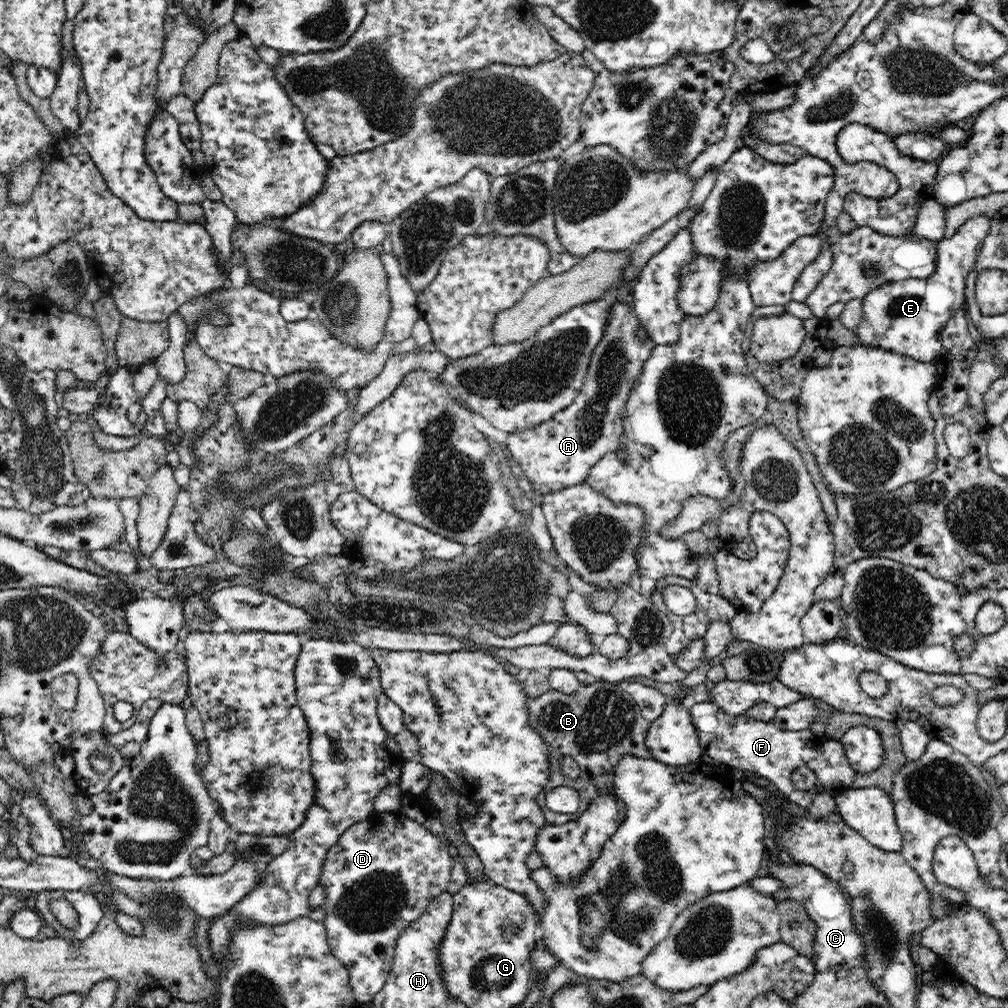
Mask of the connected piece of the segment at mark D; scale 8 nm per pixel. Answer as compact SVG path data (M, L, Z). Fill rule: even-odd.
M398 811L396 813L374 813L368 819L358 822L356 825L352 825L339 839L339 842L335 846L332 846L332 848L328 850L328 853L326 853L319 880L319 885L324 889L326 899L323 904L323 908L326 910L326 918L324 918L323 925L325 926L331 953L348 969L349 983L356 1001L363 1004L373 1001L373 996L379 990L382 990L392 970L395 944L397 943L397 938L400 936L400 933L408 925L421 917L435 897L447 891L455 863L455 859L449 850L450 847L448 847L448 843L446 843L442 837L438 838L436 834L432 834L432 832L427 830L422 824L408 818L408 816Z

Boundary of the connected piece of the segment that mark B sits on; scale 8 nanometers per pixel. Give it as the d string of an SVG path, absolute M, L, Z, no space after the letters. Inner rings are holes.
M598 679L594 683L580 685L580 688L574 694L564 694L563 692L550 688L544 694L536 696L536 698L527 698L528 724L531 726L533 732L539 734L541 740L545 742L548 752L547 762L550 764L550 781L542 789L542 792L538 794L538 805L540 805L540 809L542 808L544 810L546 823L554 823L554 825L557 825L558 823L576 820L599 797L615 795L615 770L616 766L618 766L617 762L622 755L628 753L636 754L636 757L654 759L652 751L644 743L646 742L648 728L650 728L649 721L642 714L638 703L636 703L629 692L623 689L623 686L620 683L614 684ZM566 755L572 755L576 759L576 763L580 766L581 776L577 780L564 777L564 772L560 771L558 760L564 758ZM558 786L566 786L577 790L580 798L578 812L574 814L557 814L548 810L548 806L544 804L544 796L546 797L549 790Z

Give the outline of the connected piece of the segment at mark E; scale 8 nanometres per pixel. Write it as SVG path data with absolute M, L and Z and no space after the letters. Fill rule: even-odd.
M978 215L969 218L958 230L951 232L946 239L935 241L937 248L937 265L935 271L925 279L905 278L899 281L888 281L877 286L874 290L868 290L862 299L862 315L860 326L853 330L855 346L863 346L864 349L881 349L891 351L904 357L912 358L922 363L933 363L941 355L942 334L948 320L952 318L955 310L964 308L966 302L965 280L967 274L973 269L980 252L981 244L988 236L991 227L991 217Z

